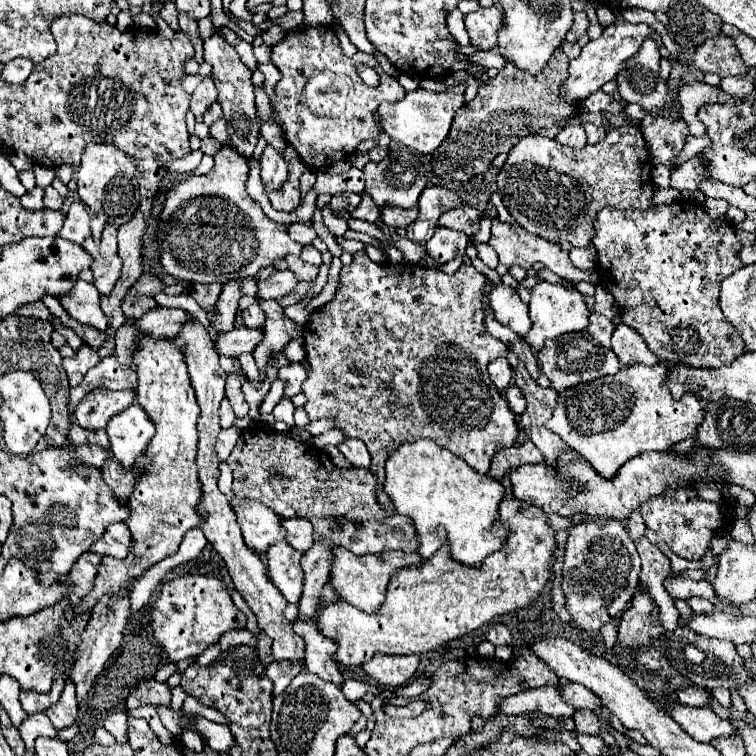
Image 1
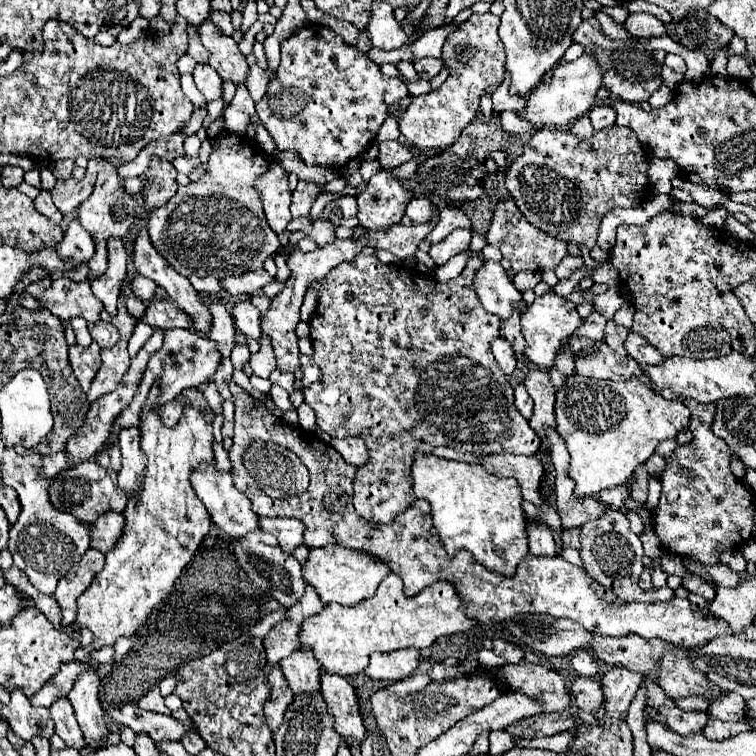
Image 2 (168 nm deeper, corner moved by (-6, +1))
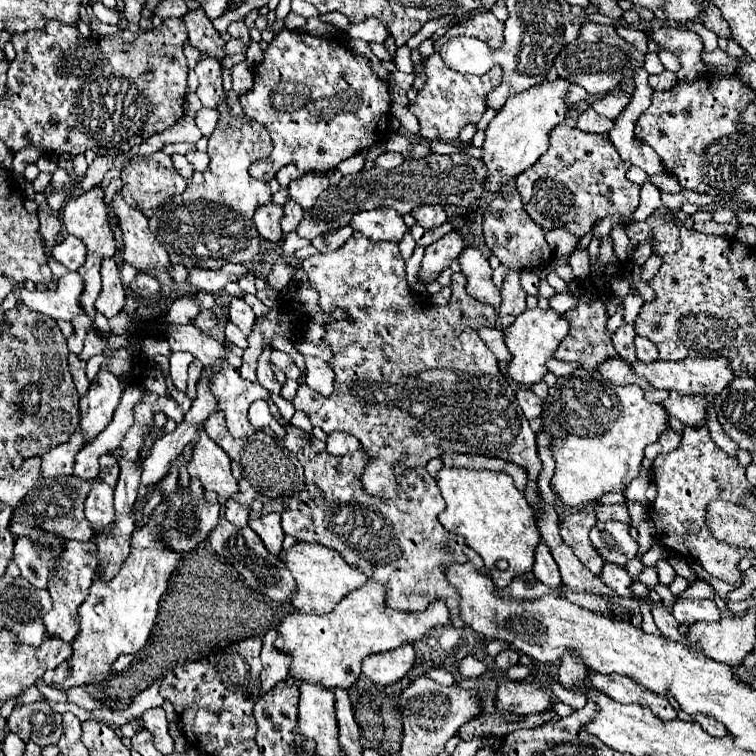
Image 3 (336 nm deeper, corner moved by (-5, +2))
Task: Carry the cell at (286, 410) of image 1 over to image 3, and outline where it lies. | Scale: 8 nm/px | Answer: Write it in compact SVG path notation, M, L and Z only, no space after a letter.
M265 345L261 357L259 357L259 365L257 365L257 377L259 377L259 383L271 393L271 395L279 395L281 391L281 383L275 379L273 375L273 369L271 369L271 351L273 347L271 345Z

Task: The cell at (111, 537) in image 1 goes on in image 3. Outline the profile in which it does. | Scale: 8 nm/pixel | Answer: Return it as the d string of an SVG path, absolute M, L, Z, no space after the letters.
M99 477L93 481L93 489L89 491L89 497L85 499L85 517L93 525L95 533L105 529L115 517L113 489L105 485L105 481L101 481Z

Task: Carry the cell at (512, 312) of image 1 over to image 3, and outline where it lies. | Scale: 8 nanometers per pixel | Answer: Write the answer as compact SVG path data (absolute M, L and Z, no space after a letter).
M467 245L459 255L459 265L461 265L461 273L467 277L467 285L465 285L467 293L481 303L499 307L501 293L491 281L491 267L489 261L483 257L483 253Z

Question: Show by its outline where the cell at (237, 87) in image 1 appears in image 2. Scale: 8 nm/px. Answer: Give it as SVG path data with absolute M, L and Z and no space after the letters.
M206 20L198 26L198 34L200 34L204 48L210 52L208 64L220 74L220 78L224 82L228 82L228 80L234 82L234 86L246 84L250 68L238 48L238 44L230 36L224 36L218 30L218 26L214 26L210 20Z

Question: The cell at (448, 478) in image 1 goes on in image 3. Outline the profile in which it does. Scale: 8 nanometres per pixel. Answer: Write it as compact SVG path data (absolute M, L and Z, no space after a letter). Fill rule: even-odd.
M443 467L437 477L437 485L439 485L439 491L445 499L445 511L439 513L439 523L447 531L461 535L465 539L465 543L469 547L473 547L483 557L483 561L491 573L491 579L497 587L507 587L513 581L513 577L525 575L533 569L535 549L541 541L541 535L535 525L531 507L527 505L523 493L513 485L513 479L509 475L497 473L497 471L473 471L473 469L447 469L447 467ZM499 559L505 559L509 563L507 571L495 569L495 563Z

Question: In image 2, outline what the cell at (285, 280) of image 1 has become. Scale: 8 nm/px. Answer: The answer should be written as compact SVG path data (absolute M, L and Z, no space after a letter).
M260 268L254 270L250 274L242 274L242 276L232 276L232 278L224 278L222 286L224 290L228 290L230 294L252 294L264 286L268 286L272 282L272 276Z

